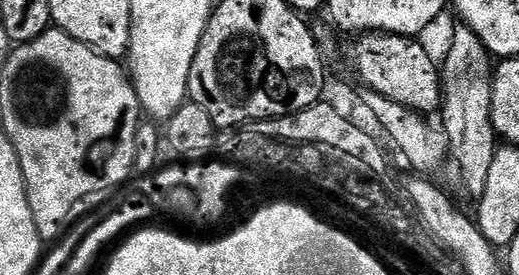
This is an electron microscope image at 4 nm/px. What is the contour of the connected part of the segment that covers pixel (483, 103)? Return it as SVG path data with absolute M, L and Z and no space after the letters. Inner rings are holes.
M463 23L453 29L449 54L443 61L443 100L439 110L440 128L447 142L447 169L457 176L456 196L480 198L485 187L487 170L499 148L499 138L491 123L491 91L493 90L494 58L488 47Z

